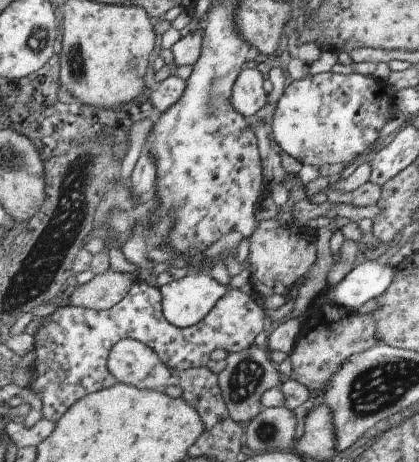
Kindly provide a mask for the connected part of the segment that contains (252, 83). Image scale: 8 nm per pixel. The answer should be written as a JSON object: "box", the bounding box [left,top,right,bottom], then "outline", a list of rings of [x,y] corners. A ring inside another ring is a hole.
{"box":[231,68,266,119],"outline":[[[243,68],[231,87],[231,107],[245,119],[265,105],[266,94],[263,91],[265,77],[256,68]]]}

